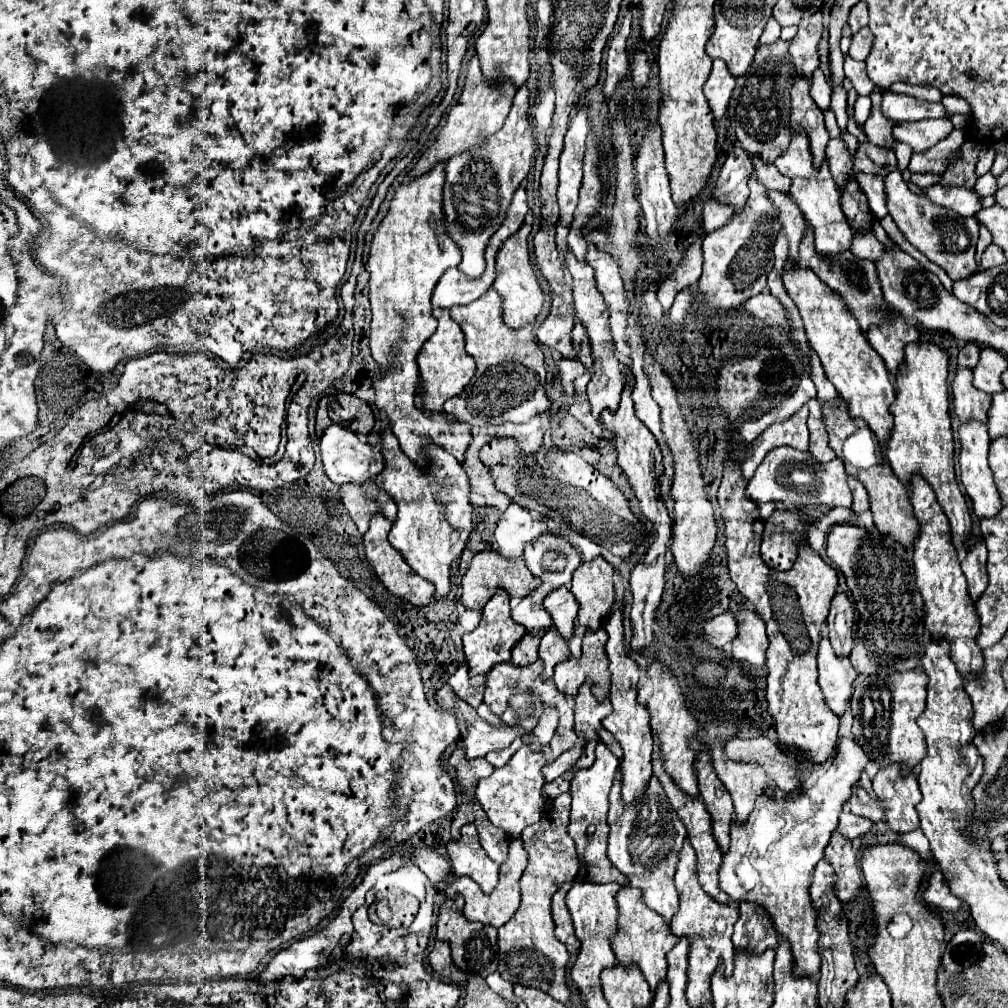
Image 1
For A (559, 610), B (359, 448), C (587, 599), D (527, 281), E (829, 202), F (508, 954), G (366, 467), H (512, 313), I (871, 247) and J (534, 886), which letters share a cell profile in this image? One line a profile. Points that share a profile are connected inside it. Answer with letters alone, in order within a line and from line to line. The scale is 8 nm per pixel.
A
B G
C
D H
E
F J
I

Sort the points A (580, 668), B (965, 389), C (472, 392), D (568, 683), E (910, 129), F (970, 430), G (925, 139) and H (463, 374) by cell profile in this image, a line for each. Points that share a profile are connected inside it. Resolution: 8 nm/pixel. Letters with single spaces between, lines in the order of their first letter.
A D
B
C
E G
F
H

